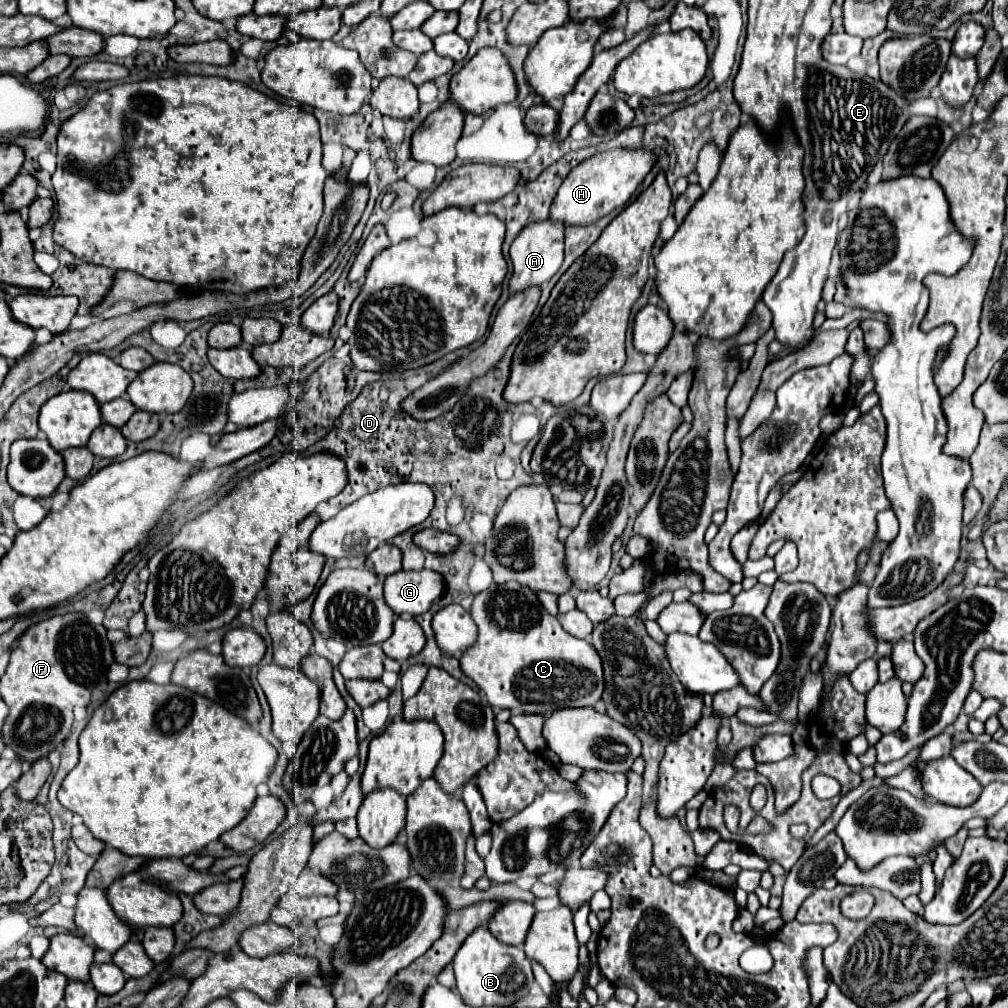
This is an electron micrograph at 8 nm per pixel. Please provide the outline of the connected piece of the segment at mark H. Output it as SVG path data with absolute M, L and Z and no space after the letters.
M613 149L613 151L597 153L585 159L561 183L555 195L555 203L551 205L551 211L549 211L549 221L561 221L565 225L569 223L569 225L585 227L599 221L607 213L625 207L631 195L635 193L635 189L641 185L641 181L649 173L649 169L653 167L653 163L655 163L655 155L647 151L639 151L639 149L635 151Z

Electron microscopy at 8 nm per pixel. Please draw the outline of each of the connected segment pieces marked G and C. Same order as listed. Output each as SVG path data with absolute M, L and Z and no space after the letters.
M431 569L397 571L385 579L385 601L397 613L421 615L441 599L445 589L443 577Z
M515 581L491 585L487 591L473 597L471 617L479 627L479 637L475 647L469 647L459 661L465 675L469 675L485 693L491 707L549 715L551 711L563 707L593 707L597 701L601 701L605 679L599 653L595 651L595 647L591 647L589 641L569 635L561 627L561 623L543 609L535 591Z

